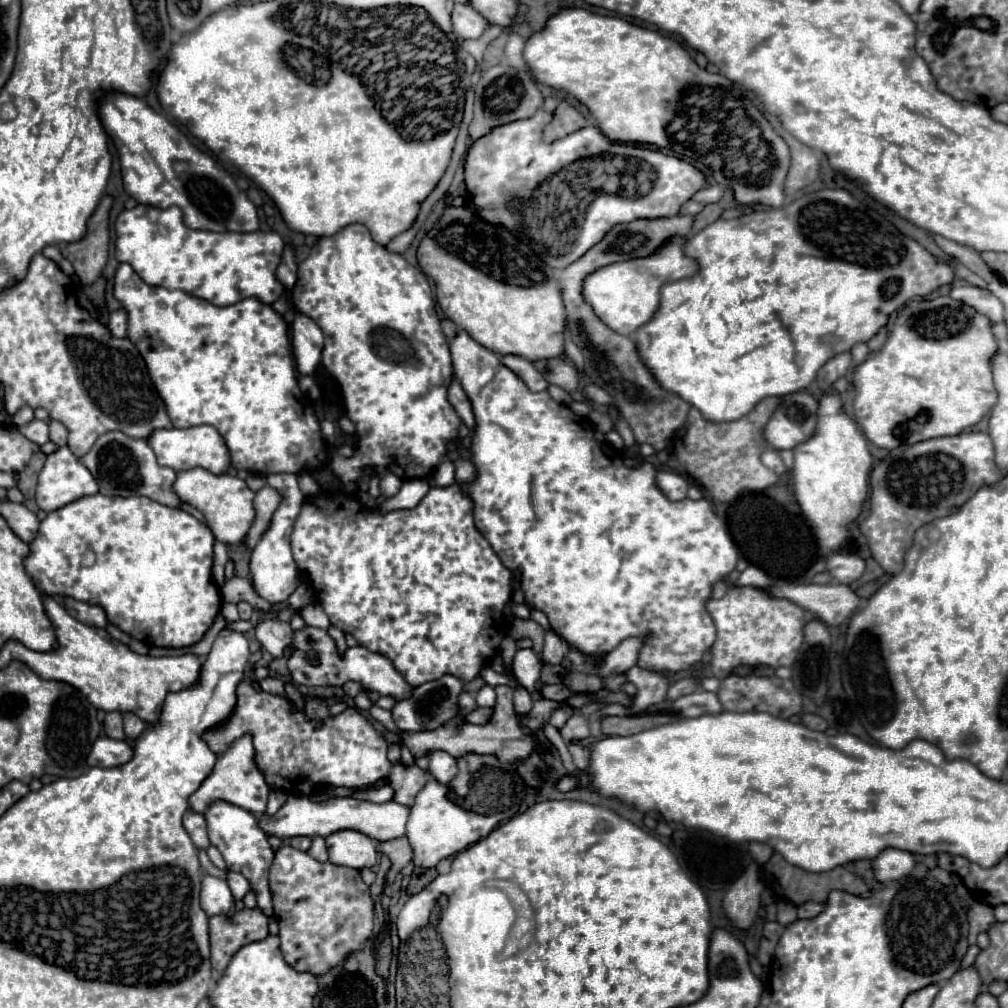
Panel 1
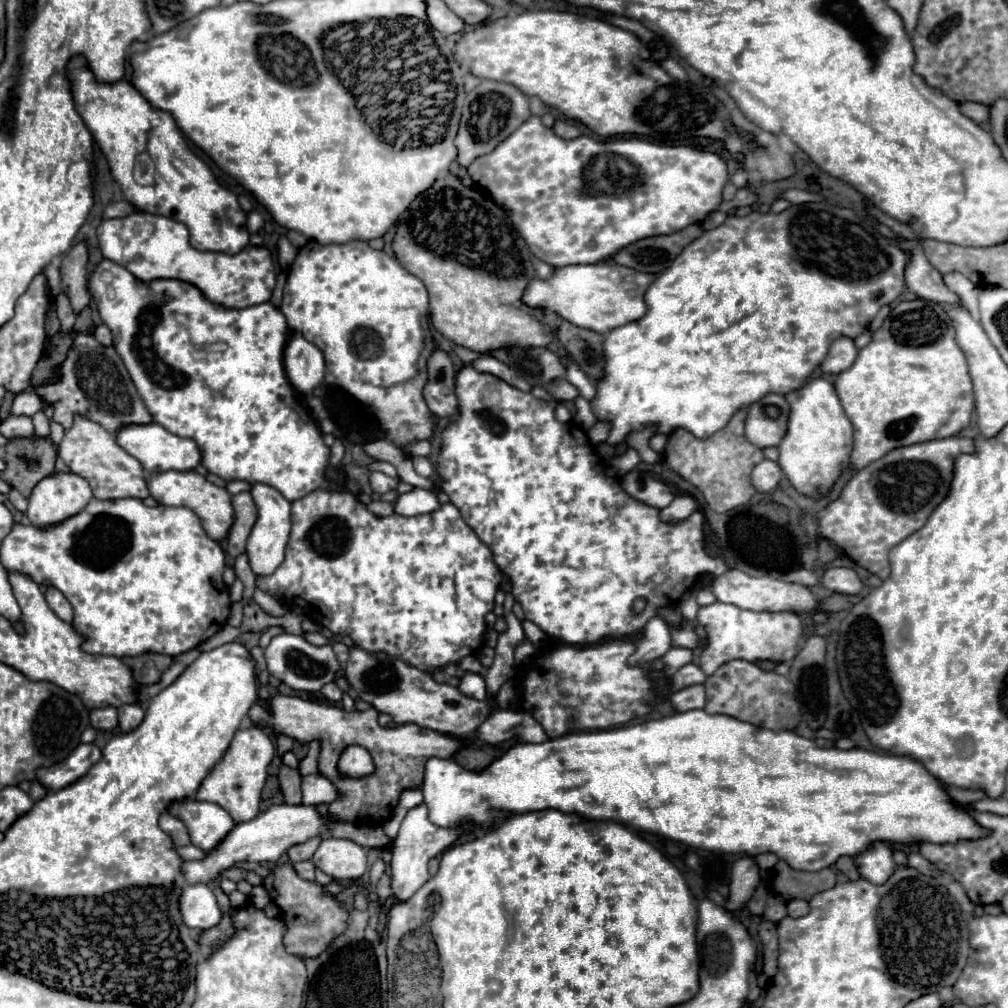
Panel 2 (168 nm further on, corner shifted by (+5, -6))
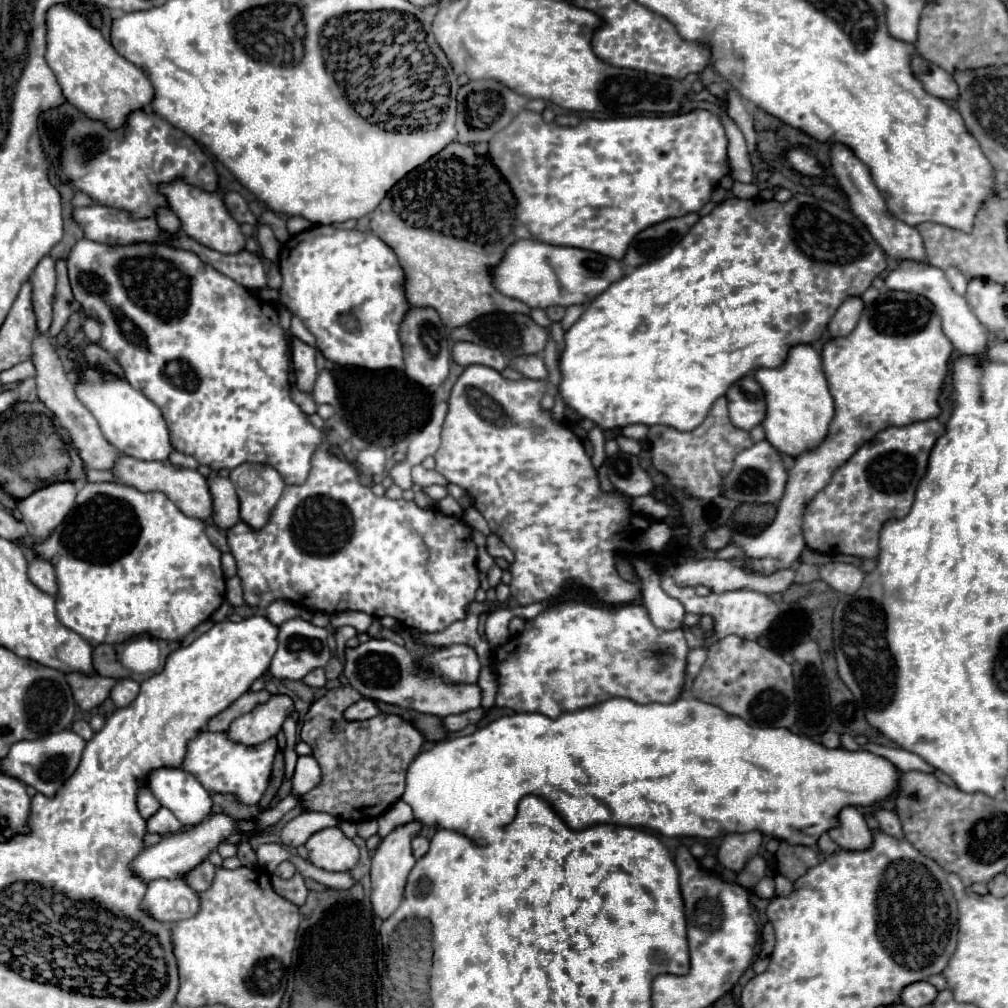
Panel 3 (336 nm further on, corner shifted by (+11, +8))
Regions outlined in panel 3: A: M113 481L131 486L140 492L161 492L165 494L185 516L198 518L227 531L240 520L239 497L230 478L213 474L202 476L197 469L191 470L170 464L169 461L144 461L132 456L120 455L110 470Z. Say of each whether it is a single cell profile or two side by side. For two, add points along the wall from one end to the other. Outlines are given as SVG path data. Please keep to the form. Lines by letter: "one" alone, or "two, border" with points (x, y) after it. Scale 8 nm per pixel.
A: two, border (207, 477), (206, 484), (211, 499), (210, 519)

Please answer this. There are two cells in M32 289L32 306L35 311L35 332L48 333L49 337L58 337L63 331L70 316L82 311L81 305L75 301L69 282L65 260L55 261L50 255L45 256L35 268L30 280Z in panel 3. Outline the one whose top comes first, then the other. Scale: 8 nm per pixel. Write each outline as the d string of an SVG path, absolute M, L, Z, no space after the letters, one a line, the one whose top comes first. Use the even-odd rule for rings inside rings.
M45 256L35 268L30 280L32 306L35 311L35 332L48 333L53 317L53 301L56 289L56 261Z
M65 260L56 261L56 289L53 301L53 317L48 336L58 337L63 331L70 316L82 311L81 305L75 301L69 282Z

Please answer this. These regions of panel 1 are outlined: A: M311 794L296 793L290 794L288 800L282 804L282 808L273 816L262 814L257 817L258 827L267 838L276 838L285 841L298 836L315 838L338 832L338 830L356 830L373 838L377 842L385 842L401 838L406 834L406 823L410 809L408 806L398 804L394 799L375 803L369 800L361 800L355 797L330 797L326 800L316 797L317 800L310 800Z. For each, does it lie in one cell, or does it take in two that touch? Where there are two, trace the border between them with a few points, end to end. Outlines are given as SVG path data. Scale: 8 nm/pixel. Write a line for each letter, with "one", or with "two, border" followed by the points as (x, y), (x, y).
A: one

